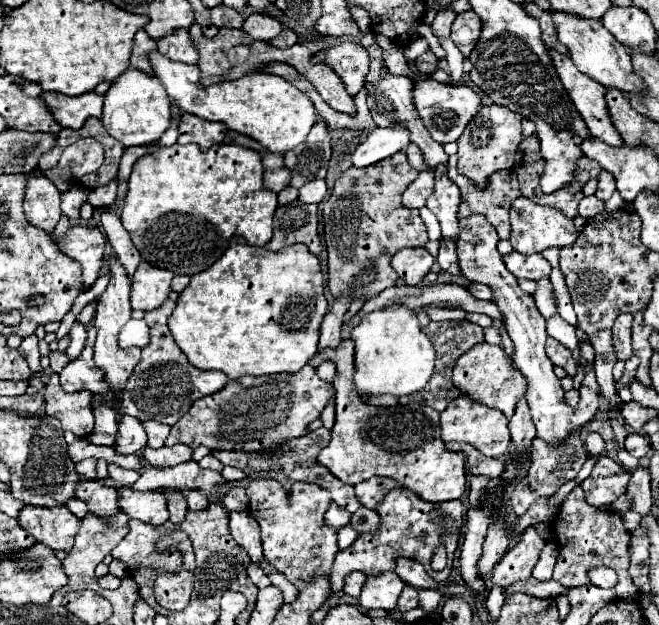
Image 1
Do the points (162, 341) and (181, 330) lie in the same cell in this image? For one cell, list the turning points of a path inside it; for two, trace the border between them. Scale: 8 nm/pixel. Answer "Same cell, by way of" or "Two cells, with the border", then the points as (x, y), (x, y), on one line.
Two cells, with the border (175, 302), (174, 311), (168, 318), (167, 323), (176, 344), (186, 355), (188, 362), (198, 368), (198, 370), (217, 370), (223, 372), (229, 379)

